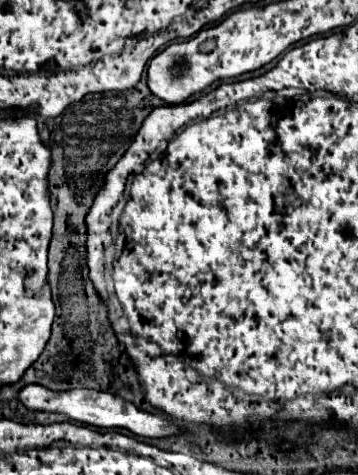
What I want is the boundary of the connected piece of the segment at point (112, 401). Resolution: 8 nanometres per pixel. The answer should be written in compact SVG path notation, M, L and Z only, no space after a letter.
M26 384L18 392L18 400L28 408L36 412L56 412L64 414L80 424L92 424L100 428L126 428L138 436L146 438L160 438L160 436L170 436L176 430L174 424L160 416L152 416L148 412L138 410L134 404L122 400L120 396L114 396L110 392L100 392L100 390L66 390L66 392L54 392L50 388L42 388L40 384Z

